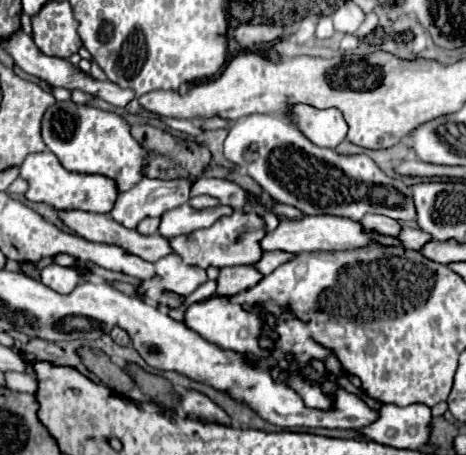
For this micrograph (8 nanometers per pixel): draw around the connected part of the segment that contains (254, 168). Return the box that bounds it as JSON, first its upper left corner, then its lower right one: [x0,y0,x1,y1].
[224,115,416,221]

